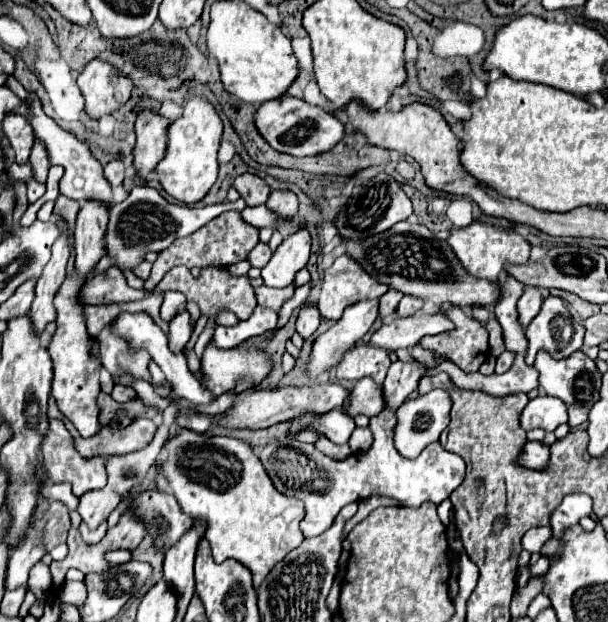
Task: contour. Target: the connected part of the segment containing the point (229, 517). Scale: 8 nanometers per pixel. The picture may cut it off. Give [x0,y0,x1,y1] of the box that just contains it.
[154,429,304,589]

